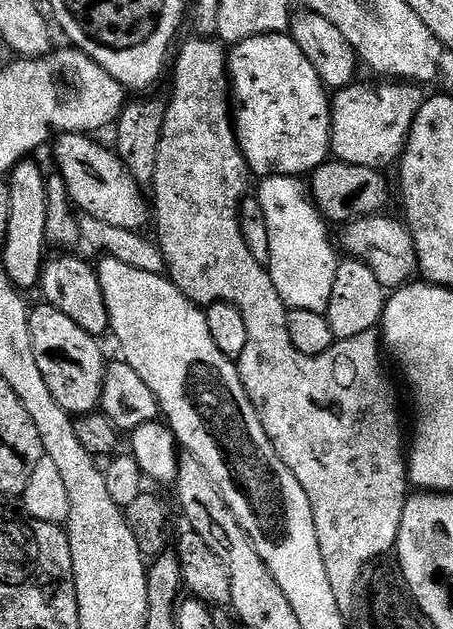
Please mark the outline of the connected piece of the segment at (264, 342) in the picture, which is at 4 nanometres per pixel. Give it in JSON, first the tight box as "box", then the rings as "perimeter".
{"box":[151,37,409,609],"perimeter":[[[191,37],[191,40],[174,56],[173,71],[175,67],[175,84],[171,87],[171,100],[168,98],[163,112],[163,128],[161,129],[161,145],[157,149],[157,169],[153,173],[151,187],[155,191],[153,195],[153,227],[159,230],[157,242],[163,251],[167,262],[166,274],[169,276],[176,289],[184,295],[190,303],[194,303],[204,309],[213,303],[232,303],[239,310],[241,317],[245,317],[245,329],[249,333],[249,341],[245,341],[245,353],[237,360],[239,376],[243,382],[245,393],[249,401],[254,405],[259,415],[261,425],[281,461],[301,481],[301,489],[305,489],[305,497],[309,497],[309,505],[313,509],[313,525],[317,529],[317,541],[321,545],[321,561],[325,561],[325,573],[329,573],[329,585],[333,585],[333,597],[337,597],[339,606],[347,609],[354,604],[355,590],[359,587],[359,576],[364,567],[382,560],[386,551],[394,552],[399,541],[401,529],[401,517],[409,498],[409,480],[407,478],[407,457],[405,454],[405,435],[403,439],[403,423],[399,420],[399,407],[391,396],[391,387],[387,384],[387,375],[383,372],[383,363],[379,360],[381,355],[381,339],[375,331],[366,331],[357,337],[349,337],[335,342],[328,349],[326,355],[303,355],[289,341],[289,329],[287,325],[288,306],[283,298],[277,293],[277,289],[271,280],[270,270],[264,264],[249,253],[249,245],[245,245],[245,237],[241,233],[239,224],[239,204],[248,198],[247,175],[249,168],[247,158],[239,148],[239,139],[235,136],[235,124],[232,119],[233,103],[229,98],[229,76],[227,73],[227,56],[222,42],[211,37]]]}

